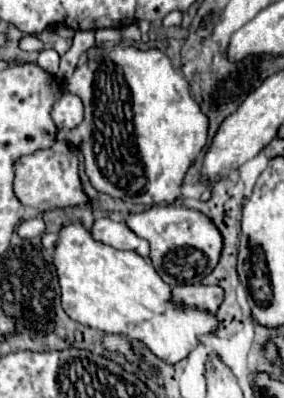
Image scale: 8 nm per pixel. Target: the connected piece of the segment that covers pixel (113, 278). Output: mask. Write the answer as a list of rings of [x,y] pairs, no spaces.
[[[80,222],[62,228],[54,250],[54,266],[62,290],[62,308],[72,320],[96,328],[104,334],[126,334],[130,340],[142,342],[154,356],[158,356],[170,366],[184,360],[196,346],[200,346],[202,336],[212,336],[218,330],[216,314],[208,310],[176,304],[172,300],[170,286],[162,282],[162,278],[156,274],[156,270],[146,258],[142,258],[132,250],[118,250],[102,242],[94,242],[90,232],[82,228]]]

